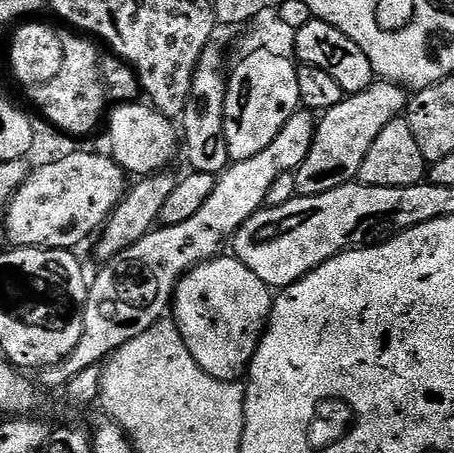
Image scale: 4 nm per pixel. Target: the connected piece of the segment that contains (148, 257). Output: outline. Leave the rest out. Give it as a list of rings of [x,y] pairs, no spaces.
[[[298,110],[286,122],[284,129],[276,133],[276,141],[272,141],[268,149],[256,153],[256,157],[248,157],[248,161],[231,162],[217,176],[212,197],[208,197],[208,201],[204,201],[202,208],[193,217],[188,217],[188,221],[152,229],[140,241],[136,241],[136,245],[109,260],[95,279],[93,276],[86,292],[84,333],[80,333],[80,345],[76,345],[68,357],[41,372],[41,386],[65,388],[76,373],[105,364],[115,351],[128,345],[128,341],[155,327],[171,306],[178,280],[197,263],[223,254],[225,247],[222,246],[231,242],[240,225],[262,210],[268,189],[272,189],[276,177],[280,177],[280,173],[298,170],[304,157],[308,157],[308,149],[312,149],[315,126],[315,116],[309,110]]]

